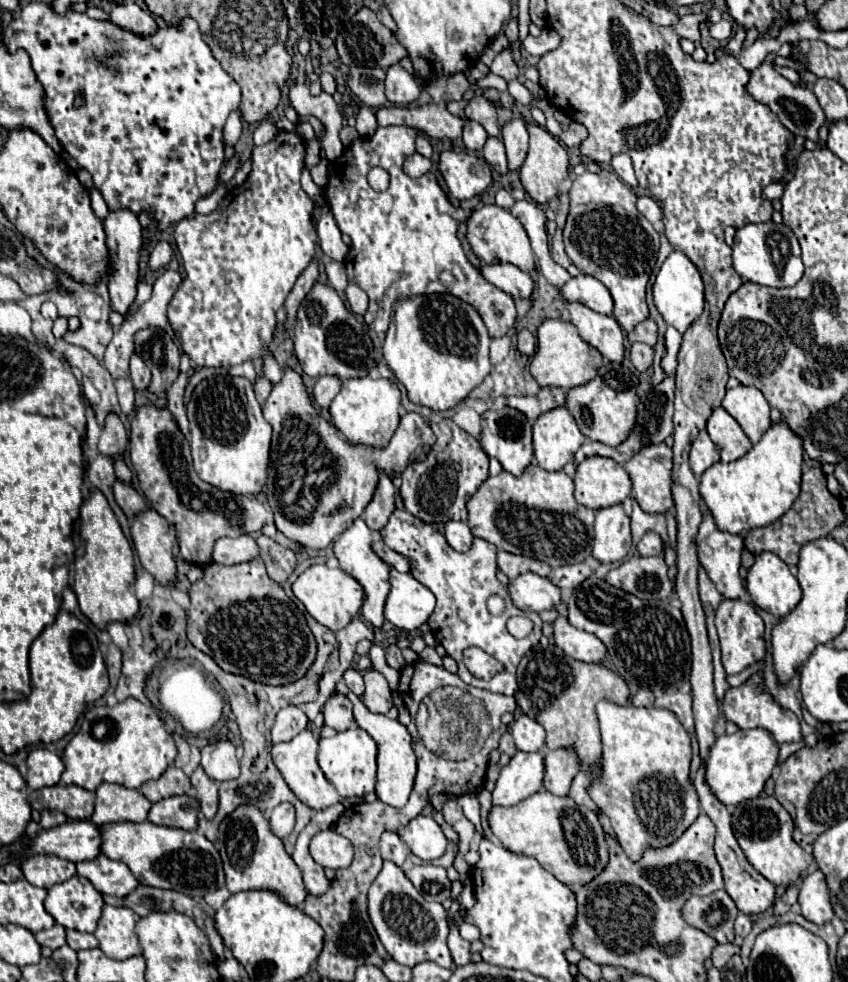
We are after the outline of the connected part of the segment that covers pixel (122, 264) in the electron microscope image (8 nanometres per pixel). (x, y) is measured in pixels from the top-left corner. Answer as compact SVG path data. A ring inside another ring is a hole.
M114 210L114 212L108 212L108 216L104 218L104 232L106 232L106 242L112 254L112 270L114 270L108 280L112 308L126 316L128 306L132 304L136 296L138 260L140 260L140 250L142 250L142 226L136 214L132 214L132 210Z

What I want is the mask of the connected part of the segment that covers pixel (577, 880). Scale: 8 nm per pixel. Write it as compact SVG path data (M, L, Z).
M544 788L516 806L492 806L488 824L492 834L510 852L536 858L544 870L552 872L564 884L586 884L596 878L608 862L608 846L596 812L578 806L568 796L554 796Z

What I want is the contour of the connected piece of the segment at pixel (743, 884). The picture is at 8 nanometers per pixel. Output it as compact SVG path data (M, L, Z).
M704 766L698 770L696 778L694 778L694 788L696 788L696 794L698 794L698 800L700 800L700 808L702 812L706 812L710 816L710 820L714 822L716 826L716 842L714 842L714 852L716 852L716 858L722 866L722 874L724 874L724 888L728 892L728 896L734 900L734 904L738 906L740 912L744 914L762 914L766 912L772 902L774 902L774 884L768 882L760 872L756 872L750 862L746 860L744 852L740 850L734 834L732 834L732 826L730 826L730 814L726 810L726 806L710 792L708 784L704 782Z

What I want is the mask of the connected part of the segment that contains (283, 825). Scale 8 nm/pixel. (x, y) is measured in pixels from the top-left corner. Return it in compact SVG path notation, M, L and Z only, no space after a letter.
M282 802L270 812L270 826L274 834L280 838L286 838L292 832L294 822L296 822L296 812L294 812L294 806L288 802Z

